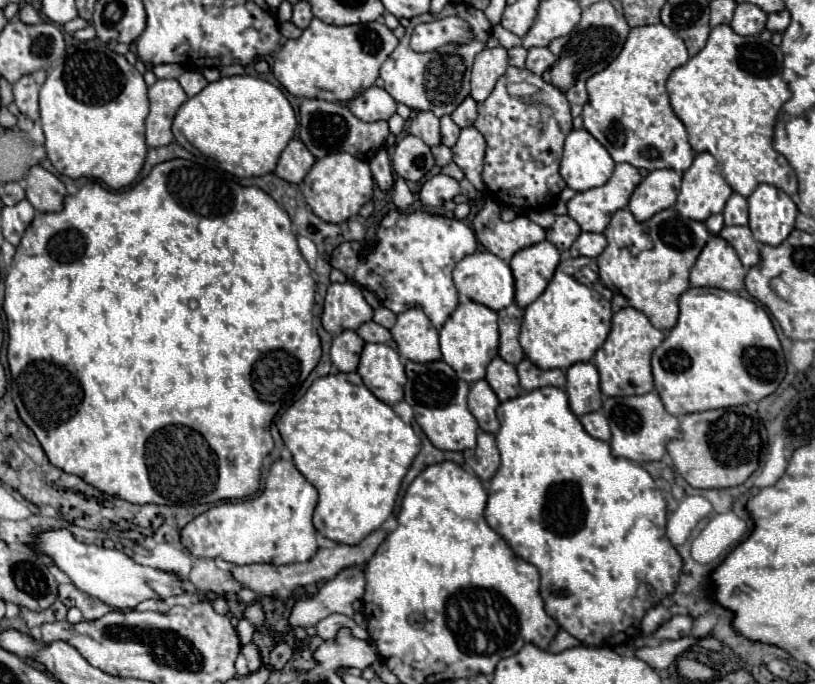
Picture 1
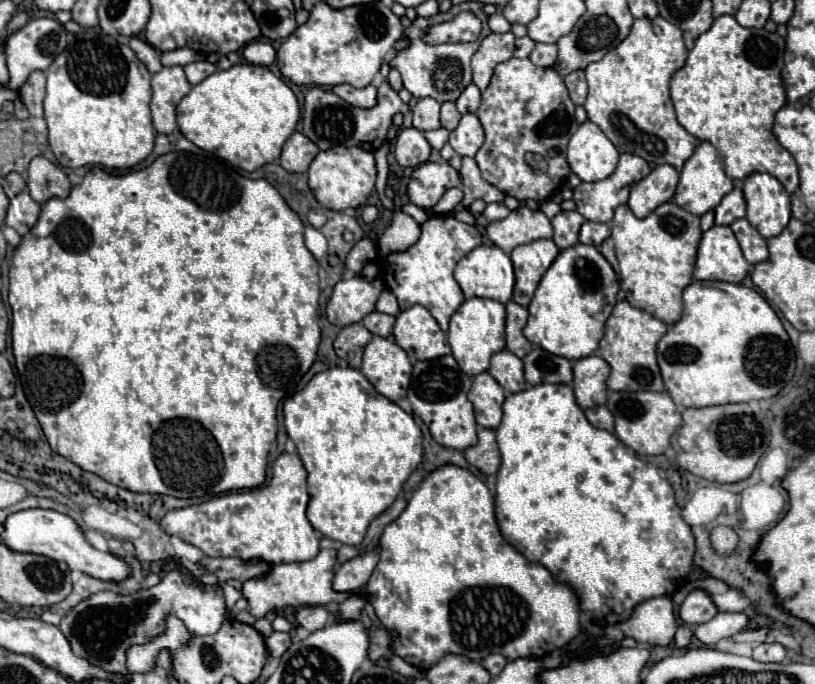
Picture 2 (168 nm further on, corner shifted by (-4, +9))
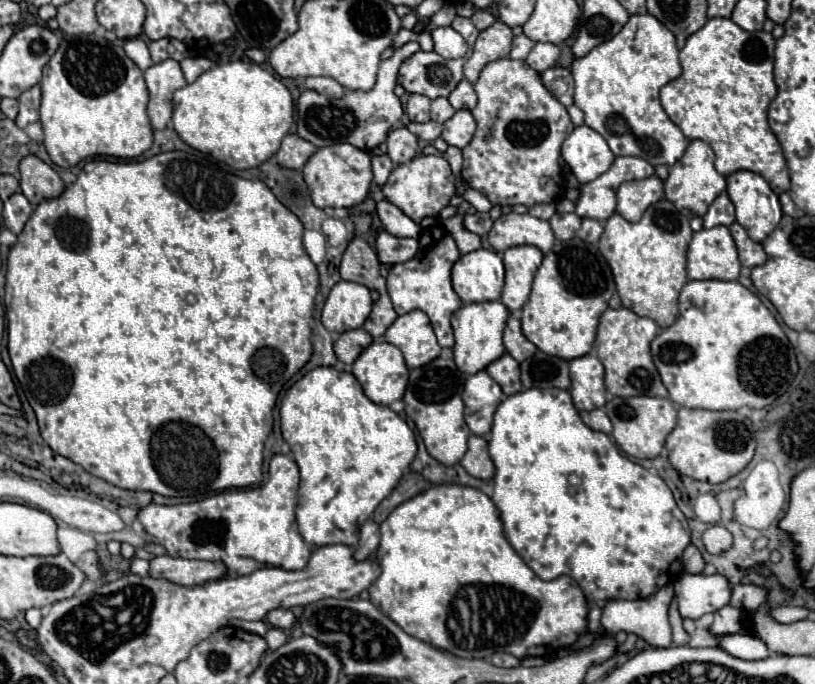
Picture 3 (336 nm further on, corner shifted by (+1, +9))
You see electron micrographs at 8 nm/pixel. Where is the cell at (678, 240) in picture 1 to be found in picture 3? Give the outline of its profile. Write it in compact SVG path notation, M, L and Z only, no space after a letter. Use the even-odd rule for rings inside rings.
M659 200L649 206L639 222L627 222L613 214L605 222L605 232L599 240L599 252L611 266L617 292L625 308L639 316L651 318L659 328L667 328L677 318L677 298L687 282L685 254L693 230L669 200Z

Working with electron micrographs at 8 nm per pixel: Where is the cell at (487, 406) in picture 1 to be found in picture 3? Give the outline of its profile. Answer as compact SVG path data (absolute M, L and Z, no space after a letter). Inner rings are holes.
M485 370L467 378L463 388L465 422L475 436L489 434L495 408L503 398L505 394L501 392L499 384Z

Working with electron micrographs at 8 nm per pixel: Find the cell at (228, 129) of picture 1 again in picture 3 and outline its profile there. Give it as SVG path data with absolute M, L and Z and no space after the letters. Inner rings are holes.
M255 62L215 64L173 96L173 126L191 148L231 168L249 170L269 160L293 124L293 98L287 86Z

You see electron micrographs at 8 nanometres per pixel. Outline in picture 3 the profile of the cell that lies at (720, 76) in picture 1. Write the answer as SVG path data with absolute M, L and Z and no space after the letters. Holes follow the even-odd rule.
M709 18L701 30L687 38L687 44L679 52L683 72L679 78L661 88L661 106L689 140L699 138L713 146L717 172L729 176L737 170L751 170L761 174L779 196L789 190L789 172L781 144L767 122L769 102L777 96L777 84L773 78L773 50L775 38L771 34L763 30L747 32L729 18Z

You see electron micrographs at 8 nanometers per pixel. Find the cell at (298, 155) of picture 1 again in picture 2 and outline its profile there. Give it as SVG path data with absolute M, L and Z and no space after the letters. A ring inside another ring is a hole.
M294 132L282 148L280 166L288 172L306 172L318 152L318 146L310 144L310 140L306 140L302 132Z

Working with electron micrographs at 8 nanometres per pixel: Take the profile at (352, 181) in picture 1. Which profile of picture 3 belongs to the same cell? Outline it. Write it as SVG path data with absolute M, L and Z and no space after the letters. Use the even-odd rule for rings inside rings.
M347 142L333 144L327 148L319 148L305 164L303 176L311 194L311 200L317 208L351 208L359 202L363 202L369 194L373 172L371 172L371 160L365 150L359 150Z

